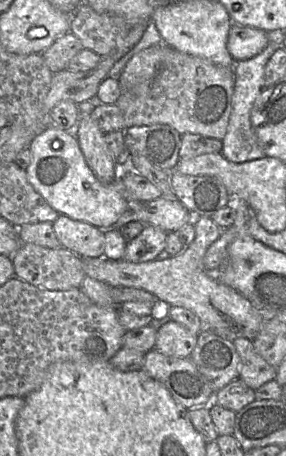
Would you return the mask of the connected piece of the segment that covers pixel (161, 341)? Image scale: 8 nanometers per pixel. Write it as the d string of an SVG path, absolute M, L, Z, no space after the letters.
M169 320L157 329L154 349L160 353L177 358L188 358L198 341L198 335L183 325Z

